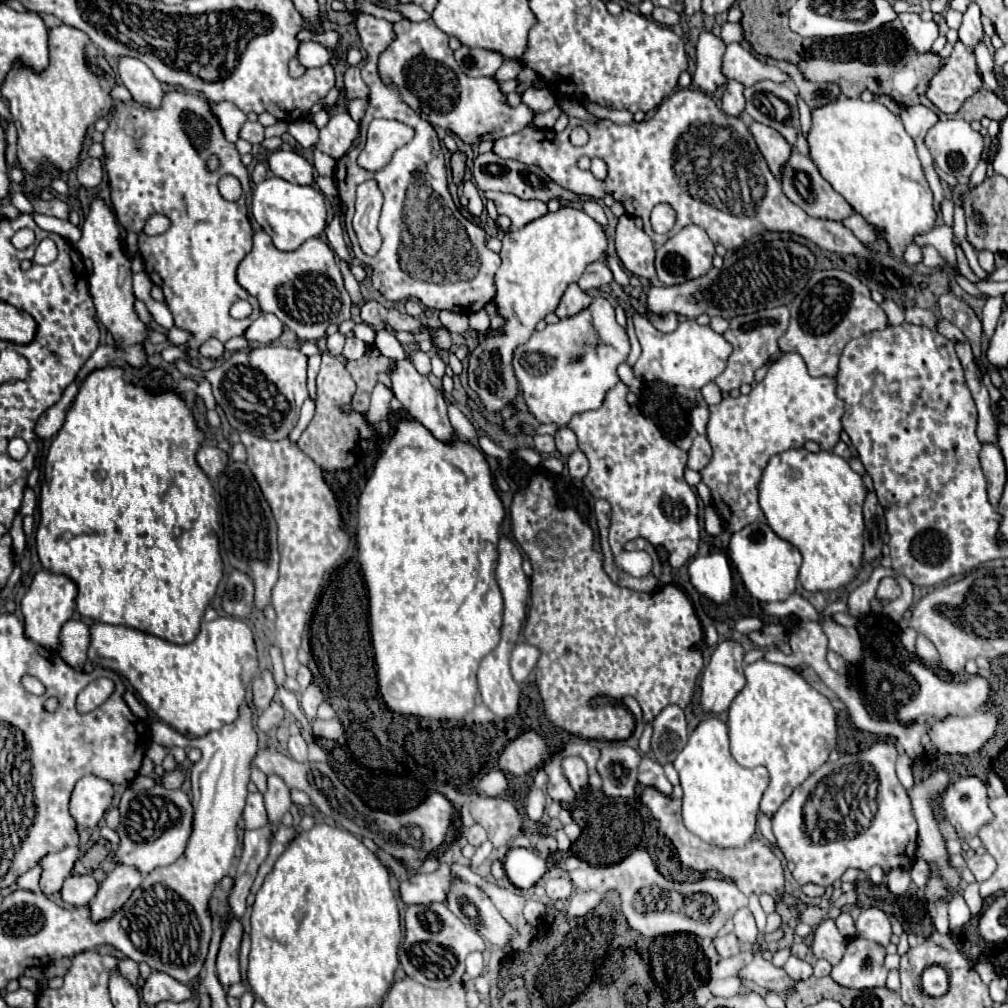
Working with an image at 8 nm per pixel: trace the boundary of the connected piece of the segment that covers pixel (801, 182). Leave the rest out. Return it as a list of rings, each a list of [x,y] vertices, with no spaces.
[[[797,149],[791,151],[789,159],[783,163],[783,169],[781,169],[781,189],[783,193],[793,201],[797,203],[807,215],[811,217],[821,217],[821,219],[833,219],[833,221],[843,221],[845,217],[849,217],[853,213],[853,207],[821,177],[819,169],[815,167],[815,163],[801,155]]]

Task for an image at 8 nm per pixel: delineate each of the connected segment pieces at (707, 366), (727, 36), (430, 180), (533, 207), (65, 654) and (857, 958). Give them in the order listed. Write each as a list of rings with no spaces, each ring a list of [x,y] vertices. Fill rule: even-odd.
[[[639,313],[633,315],[633,325],[643,349],[641,357],[633,365],[633,371],[639,379],[645,381],[661,381],[669,387],[681,385],[687,389],[701,389],[705,383],[723,373],[727,357],[731,355],[731,345],[727,345],[727,341],[723,341],[719,333],[715,333],[707,325],[697,325],[693,319],[683,319],[673,333],[661,333]]]
[[[725,23],[721,25],[721,33],[719,33],[723,43],[733,43],[733,41],[741,41],[743,39],[743,29],[739,23]]]
[[[361,13],[361,17],[357,17],[357,31],[359,31],[359,37],[361,37],[361,43],[363,43],[363,49],[367,51],[367,57],[365,57],[365,63],[361,65],[361,73],[363,73],[363,79],[367,81],[371,93],[369,93],[369,107],[367,107],[367,113],[363,115],[363,119],[359,121],[359,131],[361,131],[361,141],[365,141],[365,133],[367,133],[367,125],[376,118],[396,119],[413,127],[415,129],[415,135],[413,139],[403,145],[401,149],[395,151],[391,163],[387,165],[387,169],[381,169],[379,173],[367,173],[365,169],[361,169],[357,165],[357,155],[361,151],[361,145],[349,149],[335,165],[335,185],[337,185],[337,191],[339,191],[339,199],[343,201],[343,207],[345,207],[345,223],[347,223],[347,229],[349,229],[349,237],[351,237],[351,243],[353,243],[353,253],[355,257],[371,267],[371,283],[373,287],[389,301],[393,303],[399,303],[399,301],[407,301],[409,297],[417,297],[427,309],[449,309],[453,313],[461,313],[461,315],[469,315],[473,313],[475,305],[479,305],[479,309],[483,309],[493,297],[495,297],[495,271],[499,269],[499,255],[489,251],[485,247],[485,231],[471,223],[469,219],[465,219],[459,209],[455,207],[453,199],[451,199],[451,193],[447,189],[447,169],[445,169],[445,159],[443,159],[443,151],[441,151],[441,143],[439,143],[439,137],[435,133],[435,129],[431,127],[429,121],[421,119],[419,113],[415,109],[411,109],[403,99],[401,99],[401,93],[399,89],[393,85],[393,83],[383,83],[383,79],[379,77],[379,71],[377,71],[377,63],[379,63],[379,57],[381,53],[387,49],[387,45],[391,45],[395,41],[395,31],[393,31],[393,23],[387,21],[387,19],[377,19],[377,17],[365,17]],[[367,179],[373,179],[377,181],[377,187],[381,189],[383,197],[385,197],[385,211],[381,213],[381,237],[383,237],[383,247],[379,251],[379,255],[375,257],[369,257],[361,251],[357,239],[355,239],[355,233],[351,231],[349,227],[349,217],[351,217],[351,209],[349,209],[349,183],[363,183]]]
[[[485,191],[485,197],[491,199],[497,205],[499,215],[507,215],[513,221],[513,227],[523,227],[535,217],[541,217],[547,213],[547,205],[537,199],[519,199],[517,195],[511,193],[501,193],[501,191]]]
[[[69,619],[61,629],[61,649],[57,655],[73,669],[83,671],[83,665],[87,661],[87,645],[89,645],[89,625],[77,619]]]
[[[859,937],[849,939],[843,959],[831,971],[831,979],[849,989],[885,987],[887,969],[883,959],[885,949],[877,943]]]

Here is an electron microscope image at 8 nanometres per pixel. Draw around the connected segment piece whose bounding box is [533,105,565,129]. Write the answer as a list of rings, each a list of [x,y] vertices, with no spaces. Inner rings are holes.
[[[555,105],[552,109],[545,111],[545,113],[537,113],[537,117],[535,117],[535,125],[539,127],[539,129],[553,129],[553,125],[555,125],[555,121],[557,121],[557,117],[561,115],[561,113],[565,113],[559,105]]]

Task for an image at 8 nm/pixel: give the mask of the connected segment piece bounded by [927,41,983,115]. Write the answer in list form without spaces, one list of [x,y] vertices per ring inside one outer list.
[[[957,41],[951,57],[929,81],[927,97],[939,111],[951,115],[957,113],[965,99],[975,95],[981,87],[983,79],[977,71],[975,55],[969,53],[961,41]]]

